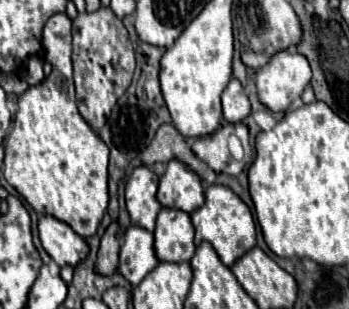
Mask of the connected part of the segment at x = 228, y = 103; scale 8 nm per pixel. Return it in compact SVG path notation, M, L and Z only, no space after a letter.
M231 79L227 89L221 95L221 105L223 105L223 117L229 123L239 123L251 113L249 99L237 79Z

